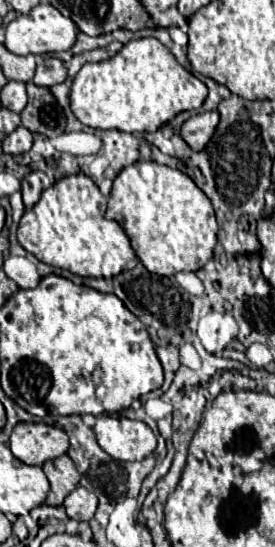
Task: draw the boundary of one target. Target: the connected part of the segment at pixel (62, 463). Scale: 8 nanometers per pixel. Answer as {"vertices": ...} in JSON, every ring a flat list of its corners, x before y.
{"vertices":[[60,455,52,461,44,463,44,473,50,481,50,491,46,497,48,505,62,505,64,497,76,489,78,481,80,481,80,473,76,471,76,465,72,463,72,459,68,455]]}

